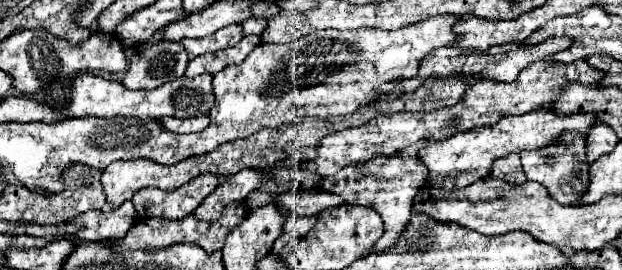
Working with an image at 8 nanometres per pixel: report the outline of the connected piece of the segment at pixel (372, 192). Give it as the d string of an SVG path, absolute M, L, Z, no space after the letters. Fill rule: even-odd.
M400 153L400 157L376 157L376 161L368 161L364 165L352 165L348 169L342 169L340 173L326 177L322 181L322 189L342 197L344 203L366 203L380 213L380 217L384 219L384 235L374 243L370 253L384 253L384 251L396 247L396 243L400 241L400 237L406 229L406 223L410 221L412 199L418 193L418 189L422 187L424 179L426 179L424 165L420 165L418 157L414 153ZM360 169L376 171L376 175L362 177L358 173Z

